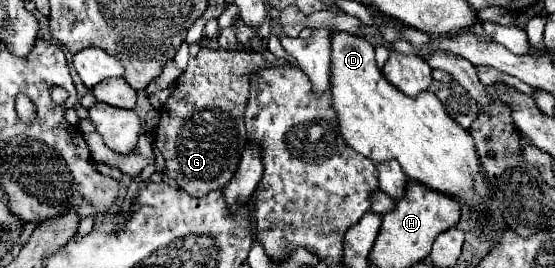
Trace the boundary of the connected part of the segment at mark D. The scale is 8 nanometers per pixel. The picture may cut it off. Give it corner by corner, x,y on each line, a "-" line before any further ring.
336,32
332,38
332,70
330,70
330,92
334,96
334,110
338,112
340,120
340,130
348,146
352,146
358,154
370,158
374,164
388,162
388,160
398,160
404,174
428,186
434,192
442,192
446,196
452,196
456,200
464,200
468,208
482,212
486,198
490,196
486,176
480,166
480,158
474,146
474,138
468,130
458,126
436,94
424,92
418,98
408,98
400,90
396,90
392,84
386,82
382,72
378,70
374,62
374,48
364,40
348,32

